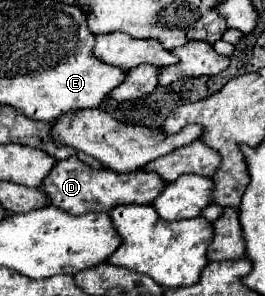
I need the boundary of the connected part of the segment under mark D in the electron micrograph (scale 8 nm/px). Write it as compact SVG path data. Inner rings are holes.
M75 156L67 160L59 160L51 172L45 176L41 190L51 206L57 206L69 214L87 214L87 212L109 212L119 204L149 204L159 196L165 182L155 172L135 170L135 172L113 172L113 170L97 170Z

